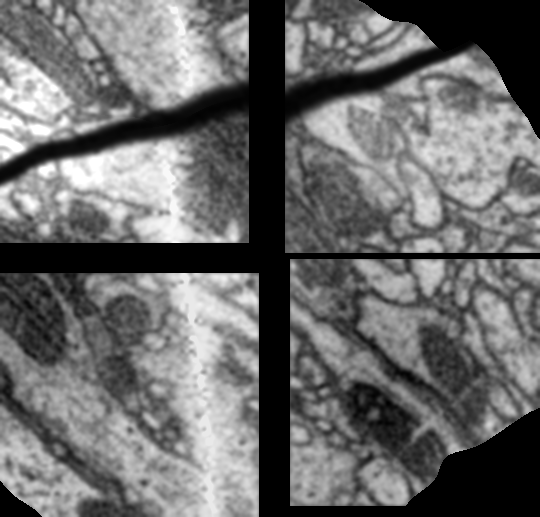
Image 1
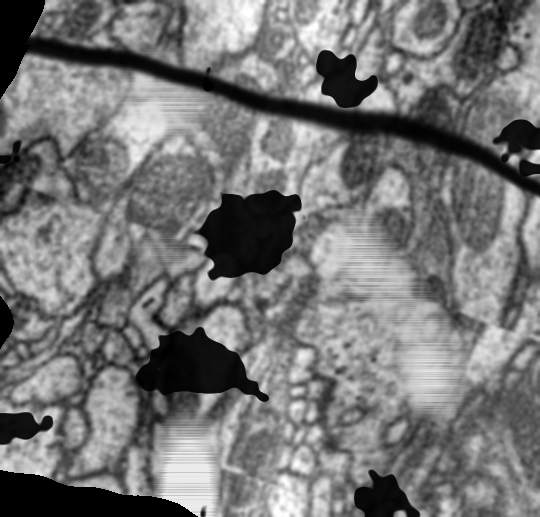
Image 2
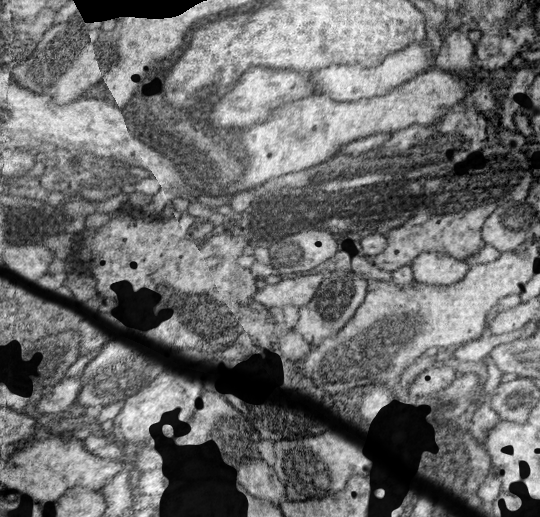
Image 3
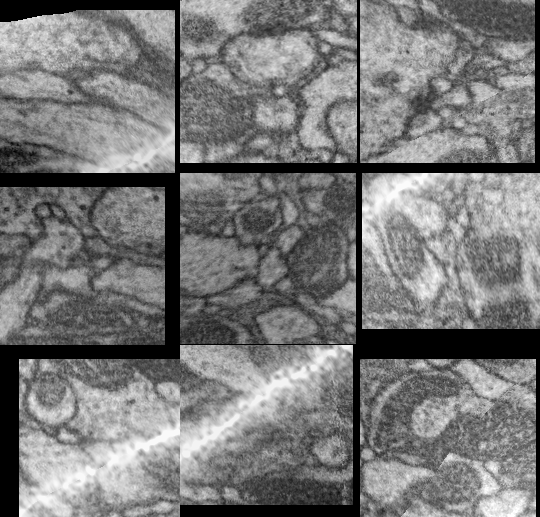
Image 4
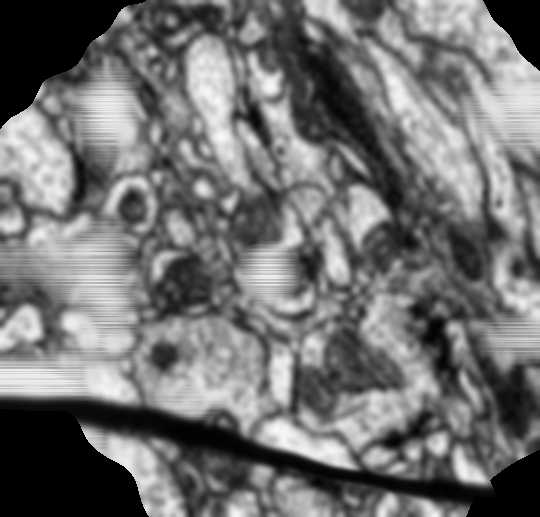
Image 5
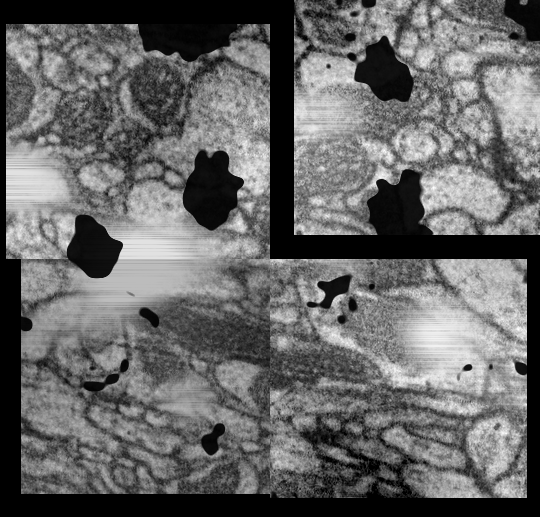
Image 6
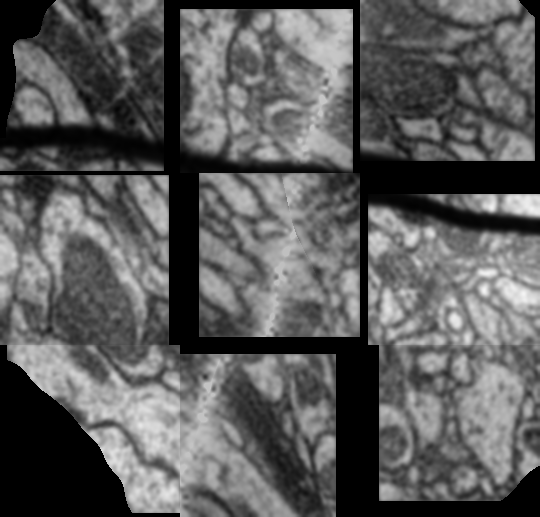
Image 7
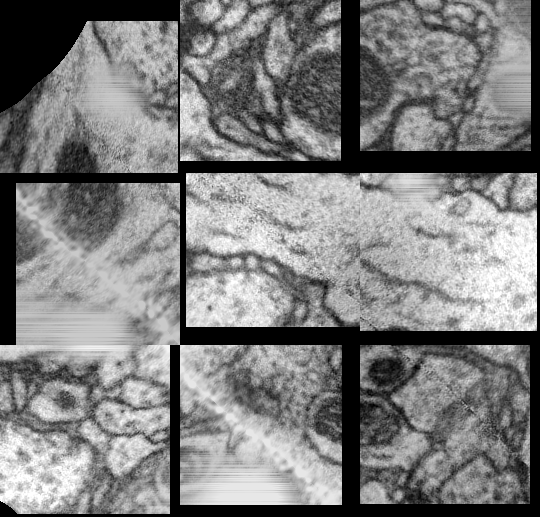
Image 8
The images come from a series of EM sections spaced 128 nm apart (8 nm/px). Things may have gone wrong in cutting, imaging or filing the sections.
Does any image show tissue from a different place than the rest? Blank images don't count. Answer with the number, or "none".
8

